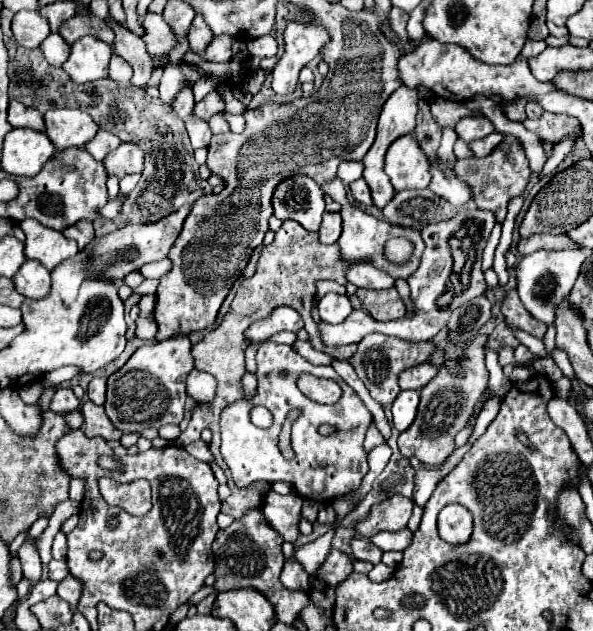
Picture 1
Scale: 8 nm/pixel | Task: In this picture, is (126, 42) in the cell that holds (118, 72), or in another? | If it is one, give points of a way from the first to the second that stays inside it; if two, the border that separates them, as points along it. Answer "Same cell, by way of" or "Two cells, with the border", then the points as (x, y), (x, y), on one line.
Two cells, with the border (113, 51), (132, 66), (134, 75), (131, 82)

